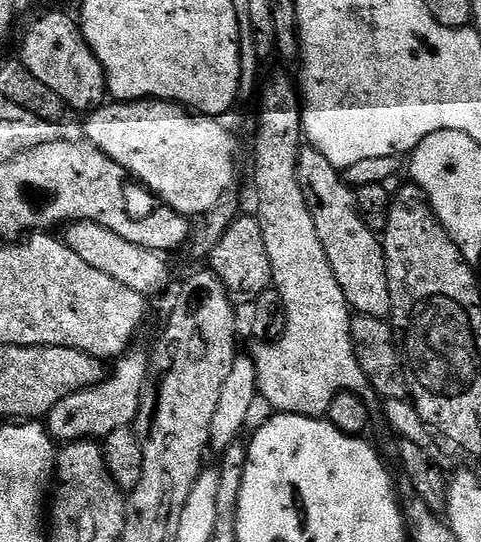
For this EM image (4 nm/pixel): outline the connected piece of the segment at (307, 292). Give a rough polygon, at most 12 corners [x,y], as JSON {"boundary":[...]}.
{"boundary":[[300,92],[258,96],[257,218],[287,324],[258,394],[326,416],[366,396],[353,312],[297,175]]}

